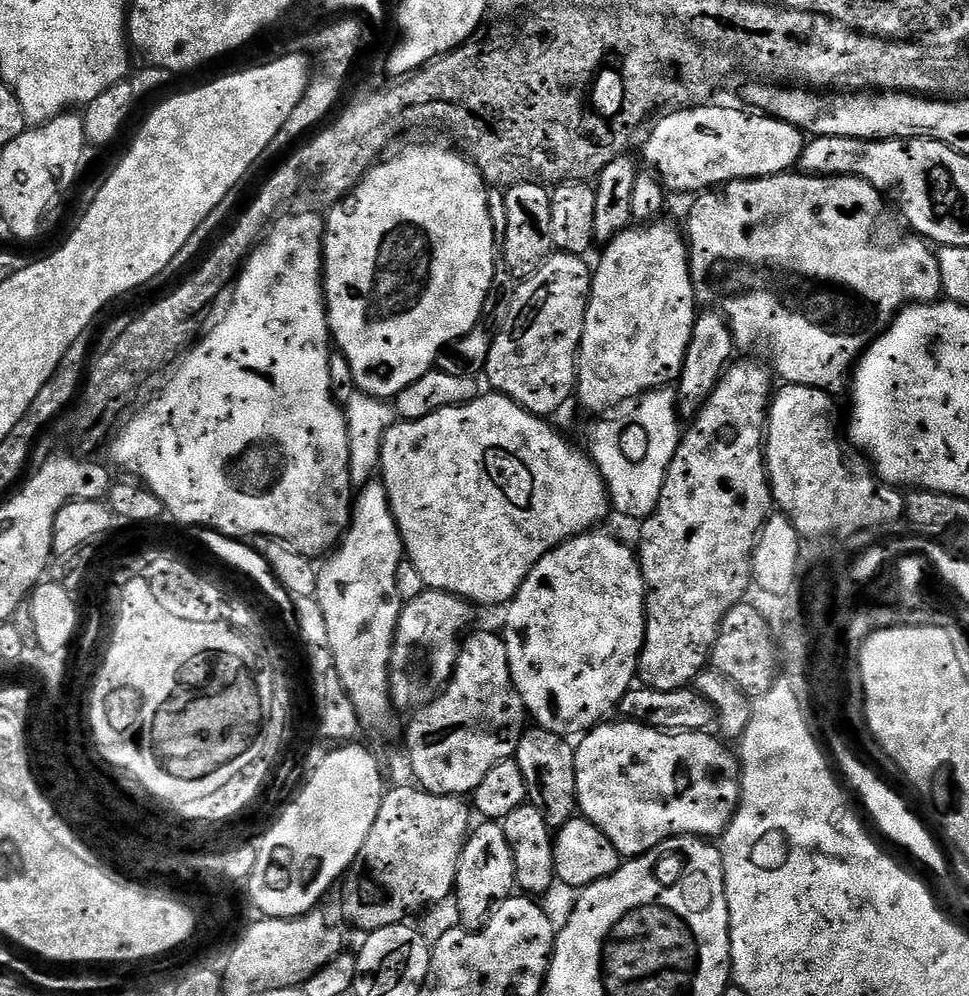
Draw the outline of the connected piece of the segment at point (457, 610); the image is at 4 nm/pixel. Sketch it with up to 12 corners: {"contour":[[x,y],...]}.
{"contour":[[431,590],[401,607],[397,709],[425,708],[456,669],[473,605]]}

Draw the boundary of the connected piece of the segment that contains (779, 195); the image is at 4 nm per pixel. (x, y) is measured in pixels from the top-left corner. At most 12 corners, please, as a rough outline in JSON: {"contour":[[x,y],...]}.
{"contour":[[860,176],[734,180],[688,212],[696,303],[832,390],[929,241]]}

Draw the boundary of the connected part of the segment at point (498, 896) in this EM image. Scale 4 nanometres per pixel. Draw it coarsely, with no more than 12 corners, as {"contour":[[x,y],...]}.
{"contour":[[500,822],[469,831],[456,875],[459,923],[479,930],[517,891]]}

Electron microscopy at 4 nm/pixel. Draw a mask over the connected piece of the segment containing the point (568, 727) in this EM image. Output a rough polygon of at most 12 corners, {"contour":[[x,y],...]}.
{"contour":[[559,544],[507,605],[525,713],[591,732],[646,638],[635,551]]}

